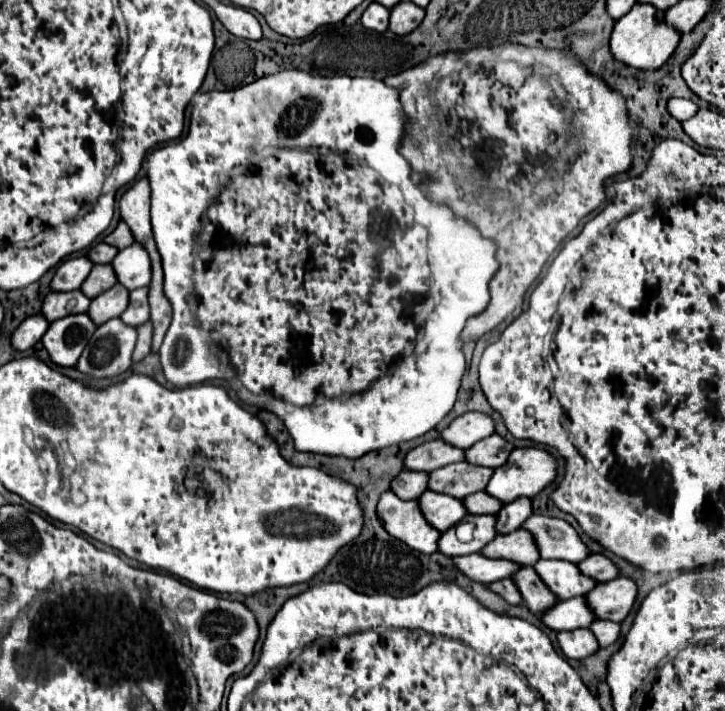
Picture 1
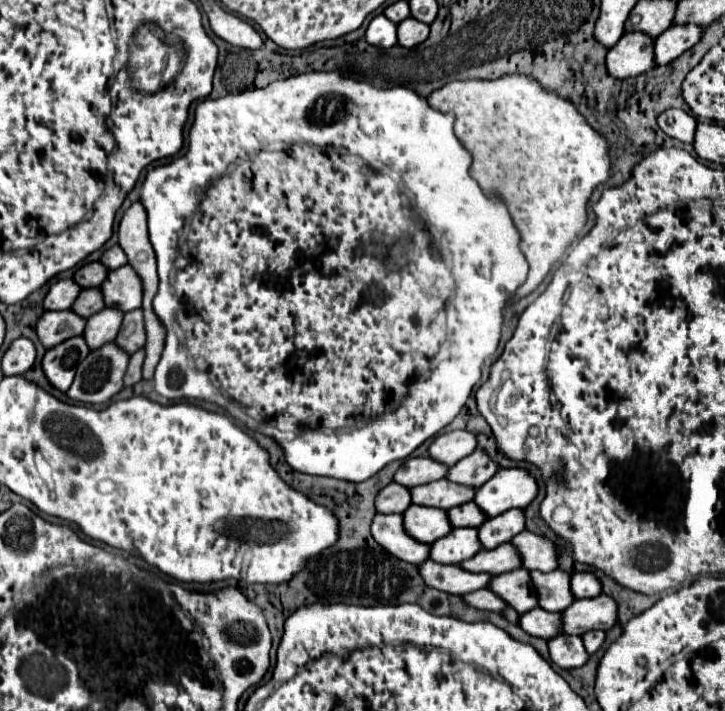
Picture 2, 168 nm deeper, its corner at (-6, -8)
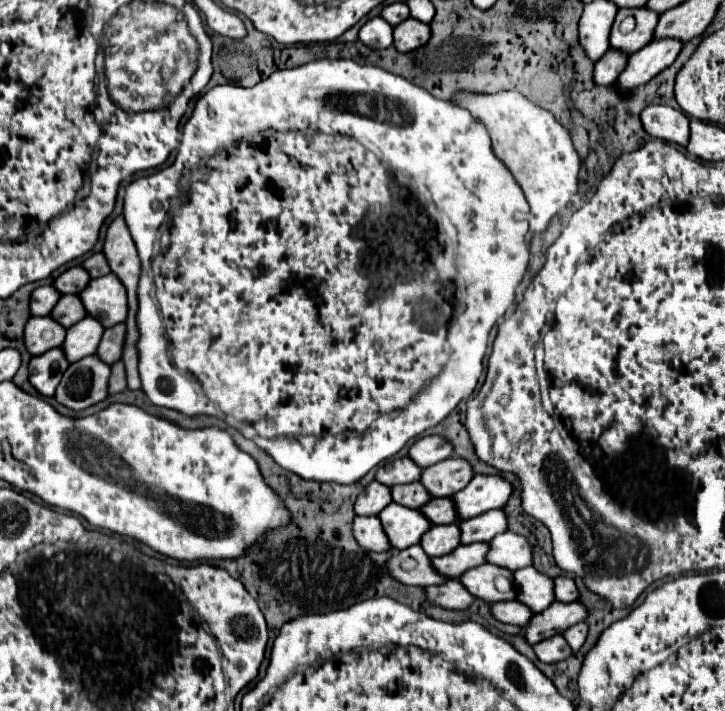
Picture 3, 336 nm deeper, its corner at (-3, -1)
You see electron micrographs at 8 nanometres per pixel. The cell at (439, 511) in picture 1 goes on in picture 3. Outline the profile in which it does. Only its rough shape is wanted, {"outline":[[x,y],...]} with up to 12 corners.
{"outline":[[397,502],[379,518],[397,550],[417,544],[431,528],[421,510]]}

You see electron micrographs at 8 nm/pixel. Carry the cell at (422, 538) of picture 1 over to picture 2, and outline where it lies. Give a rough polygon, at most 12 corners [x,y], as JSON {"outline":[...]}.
{"outline":[[376,515],[370,533],[390,555],[424,563],[430,545],[414,541],[402,515]]}

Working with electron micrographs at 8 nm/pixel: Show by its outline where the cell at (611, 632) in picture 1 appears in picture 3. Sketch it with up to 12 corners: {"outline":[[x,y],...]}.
{"outline":[[579,622],[563,636],[577,652],[587,638],[589,626]]}

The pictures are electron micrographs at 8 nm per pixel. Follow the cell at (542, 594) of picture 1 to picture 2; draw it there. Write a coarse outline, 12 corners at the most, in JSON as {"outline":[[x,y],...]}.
{"outline":[[526,569],[492,577],[492,589],[518,613],[538,607]]}

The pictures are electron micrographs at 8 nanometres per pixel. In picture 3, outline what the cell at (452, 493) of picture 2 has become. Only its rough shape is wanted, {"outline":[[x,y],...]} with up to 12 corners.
{"outline":[[421,482],[391,488],[393,502],[421,508],[433,496]]}

